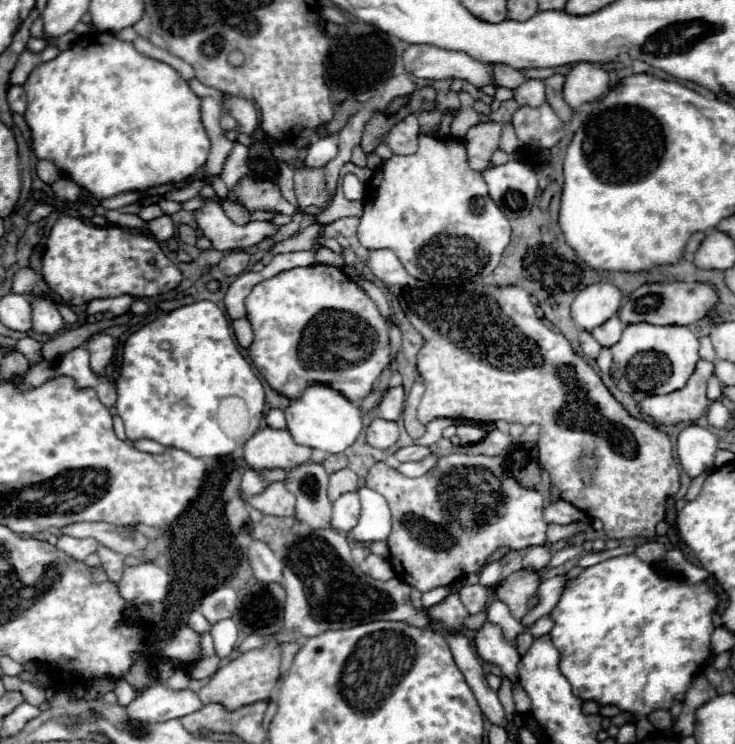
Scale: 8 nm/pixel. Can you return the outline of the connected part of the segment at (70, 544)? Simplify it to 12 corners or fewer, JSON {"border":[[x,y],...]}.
{"border":[[61,535],[57,549],[69,557],[83,561],[95,553],[95,539],[75,539]]}

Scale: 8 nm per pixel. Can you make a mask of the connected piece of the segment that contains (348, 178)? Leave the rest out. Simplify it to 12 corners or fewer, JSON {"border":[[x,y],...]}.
{"border":[[345,175],[347,199],[363,199],[365,185],[355,175]]}

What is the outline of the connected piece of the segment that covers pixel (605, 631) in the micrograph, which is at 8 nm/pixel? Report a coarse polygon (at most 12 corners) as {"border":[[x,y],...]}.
{"border":[[635,555],[551,611],[583,701],[649,715],[711,655],[717,595]]}

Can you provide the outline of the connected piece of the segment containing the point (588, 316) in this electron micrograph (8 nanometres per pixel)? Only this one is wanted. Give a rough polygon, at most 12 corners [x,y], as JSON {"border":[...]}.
{"border":[[589,285],[577,293],[571,317],[591,331],[619,311],[621,289]]}

